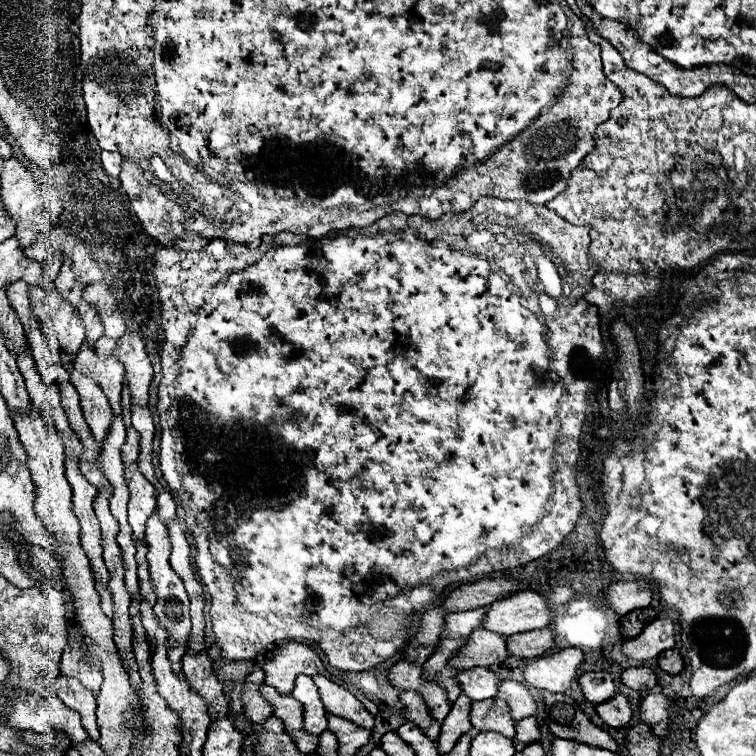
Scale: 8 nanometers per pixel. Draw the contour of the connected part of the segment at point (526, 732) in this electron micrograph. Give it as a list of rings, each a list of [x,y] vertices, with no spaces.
[[[526,717],[526,719],[516,723],[516,737],[512,739],[516,751],[524,749],[526,745],[530,745],[538,739],[540,739],[540,729],[538,729],[538,723],[536,723],[536,717]]]

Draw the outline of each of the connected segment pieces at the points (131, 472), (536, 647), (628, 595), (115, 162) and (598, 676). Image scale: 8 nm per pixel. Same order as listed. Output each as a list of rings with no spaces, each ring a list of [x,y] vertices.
[[[124,383],[122,391],[122,421],[126,425],[126,441],[122,445],[122,461],[124,461],[124,479],[128,481],[130,489],[130,503],[128,503],[128,521],[132,527],[134,541],[144,539],[144,525],[148,517],[156,509],[156,495],[154,487],[144,479],[144,475],[138,471],[138,445],[140,445],[140,435],[130,423],[130,391]]]
[[[536,629],[532,633],[518,633],[516,637],[508,637],[506,645],[510,655],[532,659],[554,647],[554,635],[550,629]]]
[[[618,581],[604,589],[606,603],[618,615],[626,615],[634,609],[648,607],[652,601],[652,585],[646,581]]]
[[[102,151],[102,165],[104,165],[104,169],[106,169],[106,173],[108,173],[110,177],[118,177],[120,165],[122,165],[120,161],[122,161],[122,157],[120,157],[118,153]]]
[[[606,671],[582,673],[578,677],[578,685],[580,685],[584,697],[594,705],[608,701],[608,697],[612,697],[616,693],[616,685],[612,681],[612,675]]]

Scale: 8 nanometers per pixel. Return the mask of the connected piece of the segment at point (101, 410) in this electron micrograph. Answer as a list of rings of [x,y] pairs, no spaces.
[[[64,359],[64,367],[70,373],[70,383],[76,387],[80,395],[82,413],[84,413],[84,419],[88,421],[88,427],[92,429],[92,437],[96,437],[96,443],[102,447],[112,423],[112,411],[108,409],[108,399],[104,397],[102,389],[98,389],[96,381],[76,371],[68,359]]]

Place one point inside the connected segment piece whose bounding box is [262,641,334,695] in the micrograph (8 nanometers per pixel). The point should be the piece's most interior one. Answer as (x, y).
(294, 658)

